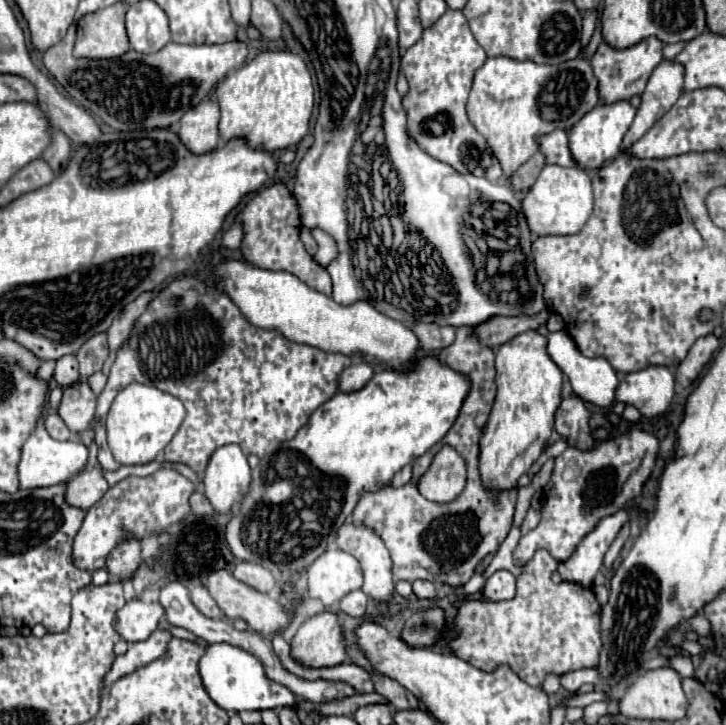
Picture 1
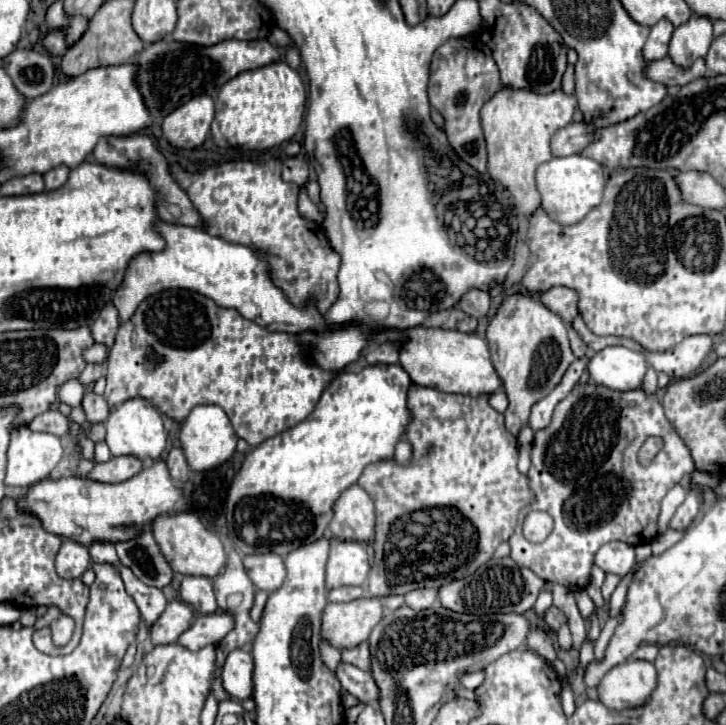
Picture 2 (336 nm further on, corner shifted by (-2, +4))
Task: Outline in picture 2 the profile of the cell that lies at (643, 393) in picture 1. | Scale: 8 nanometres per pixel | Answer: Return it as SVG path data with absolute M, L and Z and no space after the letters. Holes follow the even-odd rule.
M605 347L589 361L589 375L603 387L615 391L639 389L647 373L643 353L627 347Z

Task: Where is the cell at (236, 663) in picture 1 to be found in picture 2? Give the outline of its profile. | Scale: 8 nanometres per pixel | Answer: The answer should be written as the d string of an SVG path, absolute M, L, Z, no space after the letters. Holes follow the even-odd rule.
M235 649L227 655L221 681L225 691L237 701L245 701L253 695L253 657L245 649Z

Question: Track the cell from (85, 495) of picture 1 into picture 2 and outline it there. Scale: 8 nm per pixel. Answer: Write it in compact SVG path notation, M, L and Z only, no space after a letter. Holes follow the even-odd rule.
M123 455L123 457L111 457L107 463L95 463L95 467L91 469L91 473L87 475L93 481L99 483L121 483L131 479L133 475L137 475L141 471L143 463L131 455Z

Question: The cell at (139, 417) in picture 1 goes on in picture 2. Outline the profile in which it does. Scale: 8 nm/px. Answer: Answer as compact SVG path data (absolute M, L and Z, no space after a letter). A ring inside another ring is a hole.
M129 399L121 405L117 405L107 421L105 421L105 427L107 427L107 445L111 449L111 455L133 455L133 457L139 457L139 461L155 461L161 457L165 445L167 445L167 433L165 433L165 427L163 427L163 417L161 413L157 411L157 407L147 401L147 399Z

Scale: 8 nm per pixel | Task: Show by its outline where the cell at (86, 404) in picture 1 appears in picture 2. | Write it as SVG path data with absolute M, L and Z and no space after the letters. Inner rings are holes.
M85 393L83 401L83 411L87 415L87 421L89 423L101 423L107 419L109 415L109 407L107 407L107 401L101 397L101 395L95 395L95 393Z

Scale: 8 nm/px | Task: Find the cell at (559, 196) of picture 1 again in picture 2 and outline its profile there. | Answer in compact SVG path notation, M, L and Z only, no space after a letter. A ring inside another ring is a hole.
M583 155L569 157L553 157L551 161L537 167L537 191L541 193L541 207L553 221L561 225L579 223L591 209L601 203L605 189L605 173L603 167Z

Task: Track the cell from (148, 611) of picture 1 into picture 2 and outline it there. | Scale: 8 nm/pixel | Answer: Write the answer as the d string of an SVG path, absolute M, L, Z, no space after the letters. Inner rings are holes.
M183 601L167 603L161 617L149 627L151 643L161 645L161 643L177 641L177 637L191 625L193 617L195 617L195 611L191 609L191 605Z

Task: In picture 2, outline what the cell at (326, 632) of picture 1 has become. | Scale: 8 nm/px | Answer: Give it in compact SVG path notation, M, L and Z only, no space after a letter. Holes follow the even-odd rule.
M355 599L349 603L327 603L323 611L321 639L337 649L353 649L367 641L371 629L381 621L379 599Z

